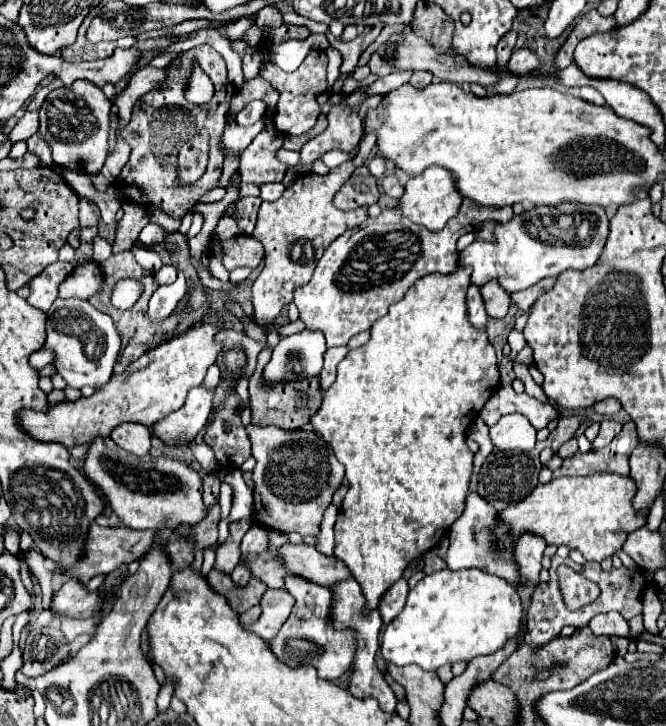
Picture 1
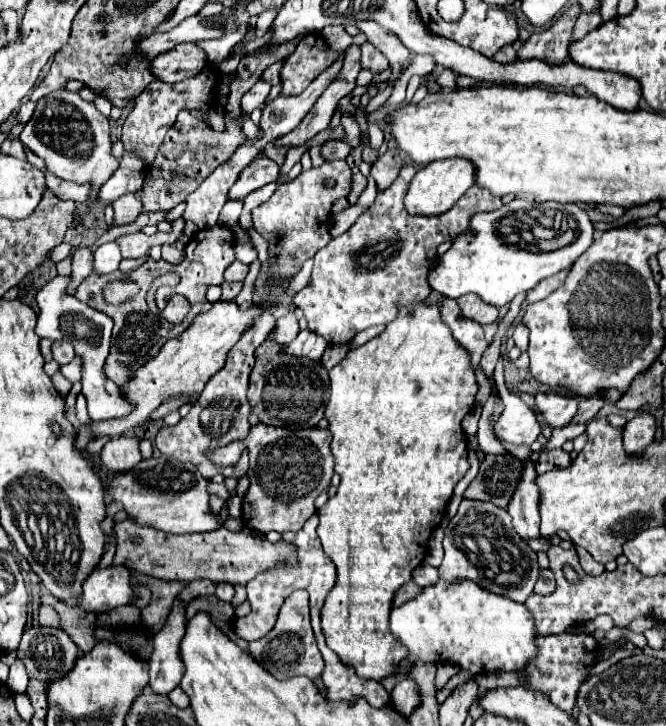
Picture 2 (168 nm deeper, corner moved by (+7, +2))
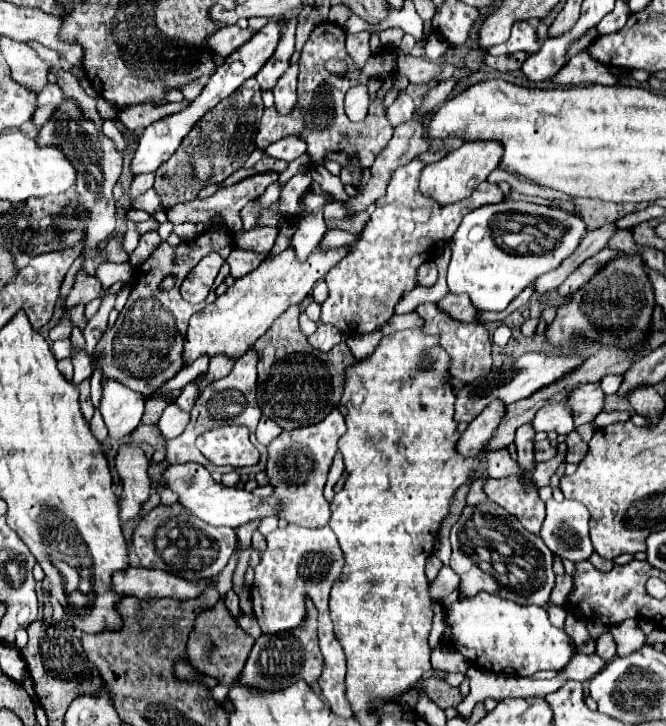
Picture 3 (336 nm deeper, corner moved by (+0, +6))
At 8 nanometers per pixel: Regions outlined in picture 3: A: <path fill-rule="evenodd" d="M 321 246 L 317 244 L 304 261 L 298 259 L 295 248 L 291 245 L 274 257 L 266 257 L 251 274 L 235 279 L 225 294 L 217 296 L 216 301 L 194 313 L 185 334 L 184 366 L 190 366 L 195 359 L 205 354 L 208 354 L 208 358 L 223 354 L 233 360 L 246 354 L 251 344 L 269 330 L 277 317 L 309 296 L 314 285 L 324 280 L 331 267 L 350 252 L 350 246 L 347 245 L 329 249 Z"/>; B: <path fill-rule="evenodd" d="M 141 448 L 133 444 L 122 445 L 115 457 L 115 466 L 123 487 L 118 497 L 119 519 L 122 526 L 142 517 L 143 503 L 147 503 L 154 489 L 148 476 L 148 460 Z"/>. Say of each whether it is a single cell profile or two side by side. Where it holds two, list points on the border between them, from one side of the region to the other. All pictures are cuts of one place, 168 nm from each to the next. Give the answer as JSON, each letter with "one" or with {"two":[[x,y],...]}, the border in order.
{"A":"one","B":"one"}

